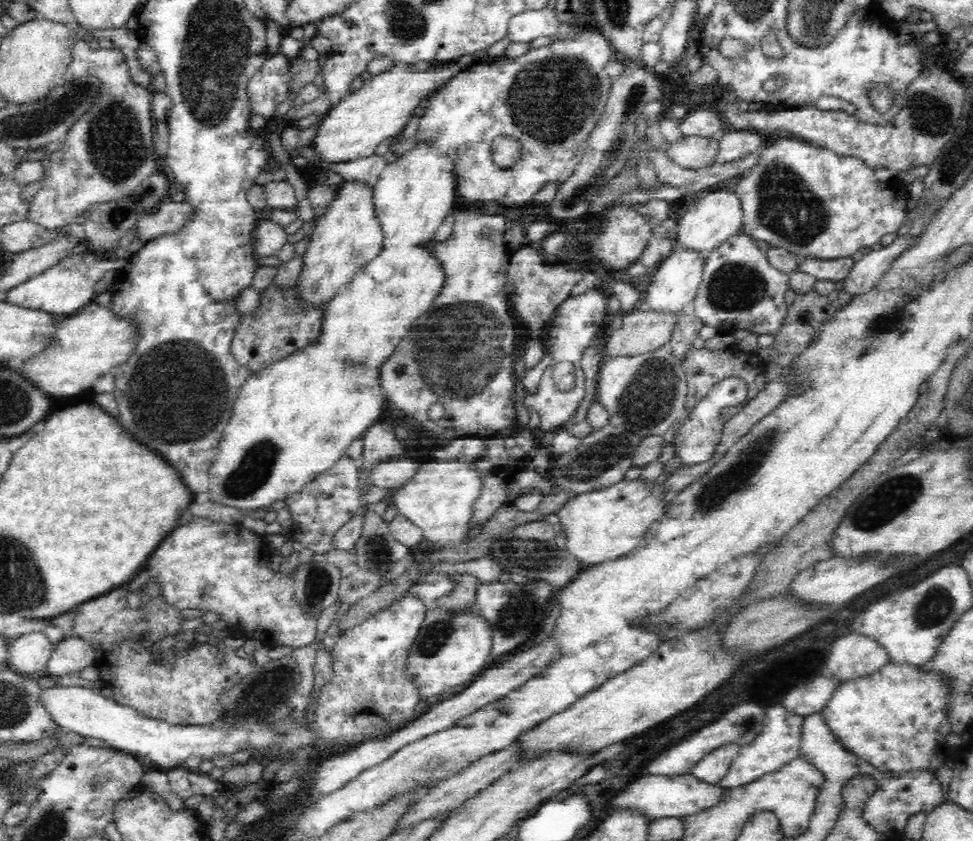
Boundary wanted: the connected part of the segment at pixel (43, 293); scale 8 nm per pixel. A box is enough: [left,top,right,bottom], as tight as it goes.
[6,253,117,316]

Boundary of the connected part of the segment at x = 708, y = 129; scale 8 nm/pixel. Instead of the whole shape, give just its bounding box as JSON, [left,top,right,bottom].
[678,105,726,137]

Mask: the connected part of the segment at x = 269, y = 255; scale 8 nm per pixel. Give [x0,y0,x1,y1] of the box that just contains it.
[253,221,288,262]

